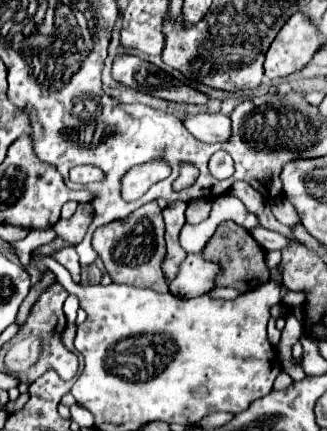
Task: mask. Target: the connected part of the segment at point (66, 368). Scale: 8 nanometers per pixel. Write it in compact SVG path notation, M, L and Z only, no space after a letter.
M68 352L68 360L56 360L56 372L62 380L72 380L78 372L78 358L72 352Z

